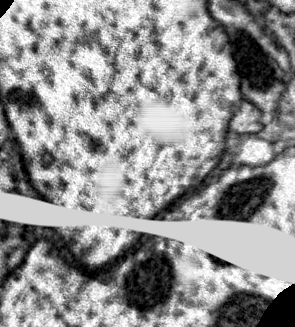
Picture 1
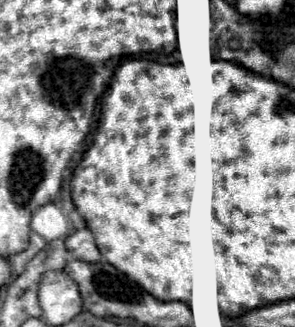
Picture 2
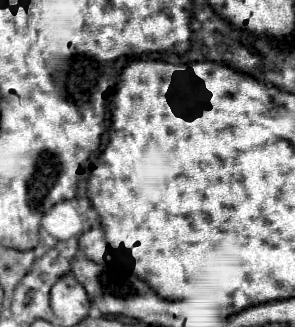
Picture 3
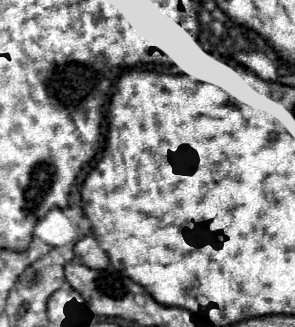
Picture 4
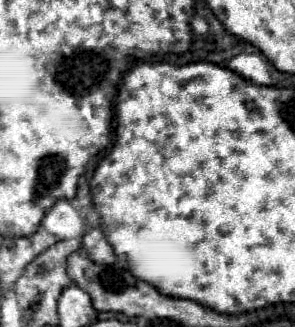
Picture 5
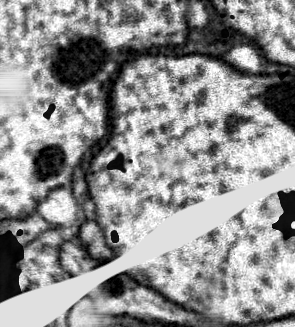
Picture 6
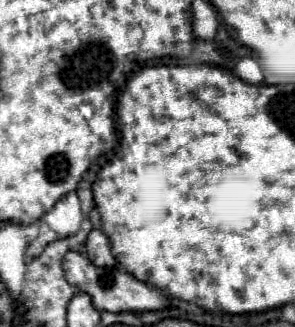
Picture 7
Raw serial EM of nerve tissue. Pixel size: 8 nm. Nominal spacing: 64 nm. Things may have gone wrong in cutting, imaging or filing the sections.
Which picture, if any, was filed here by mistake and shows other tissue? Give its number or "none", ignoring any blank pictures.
none

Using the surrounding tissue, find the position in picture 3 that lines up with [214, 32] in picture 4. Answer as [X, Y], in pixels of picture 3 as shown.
[207, 41]

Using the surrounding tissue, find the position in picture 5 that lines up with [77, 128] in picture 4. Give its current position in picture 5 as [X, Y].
[84, 119]

